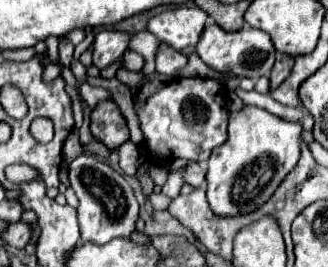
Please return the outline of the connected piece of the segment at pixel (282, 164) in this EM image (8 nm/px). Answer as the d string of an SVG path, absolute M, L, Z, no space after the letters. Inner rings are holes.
M246 106L242 112L234 112L230 116L228 126L228 140L214 148L208 158L208 172L206 172L206 198L216 216L242 216L258 210L266 200L274 194L274 190L282 184L284 176L296 166L300 158L300 132L302 126L298 122L286 122L262 108Z

